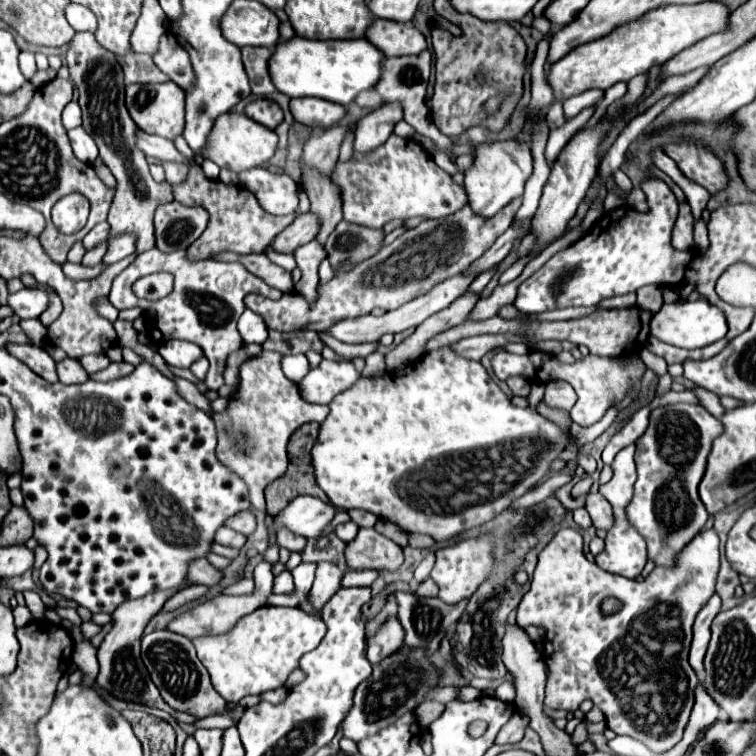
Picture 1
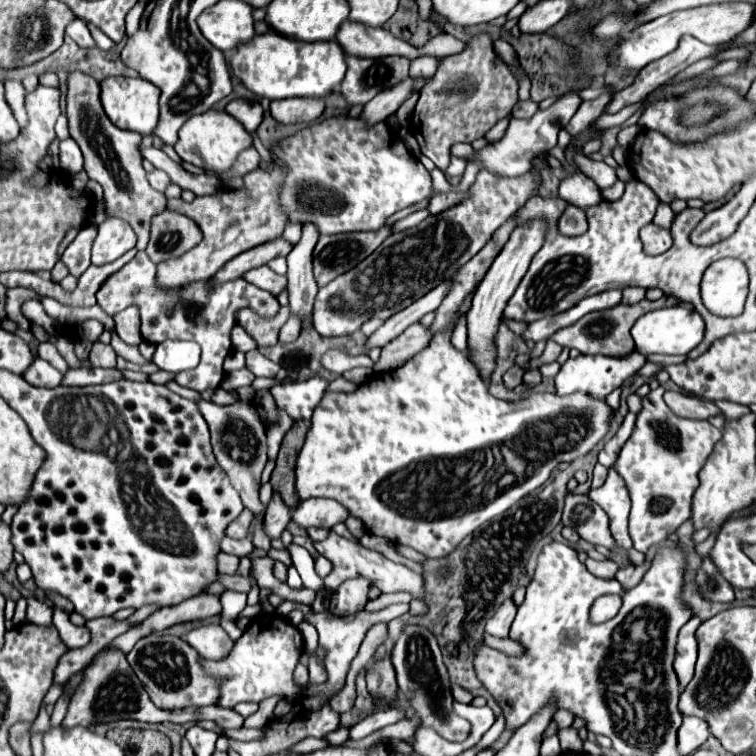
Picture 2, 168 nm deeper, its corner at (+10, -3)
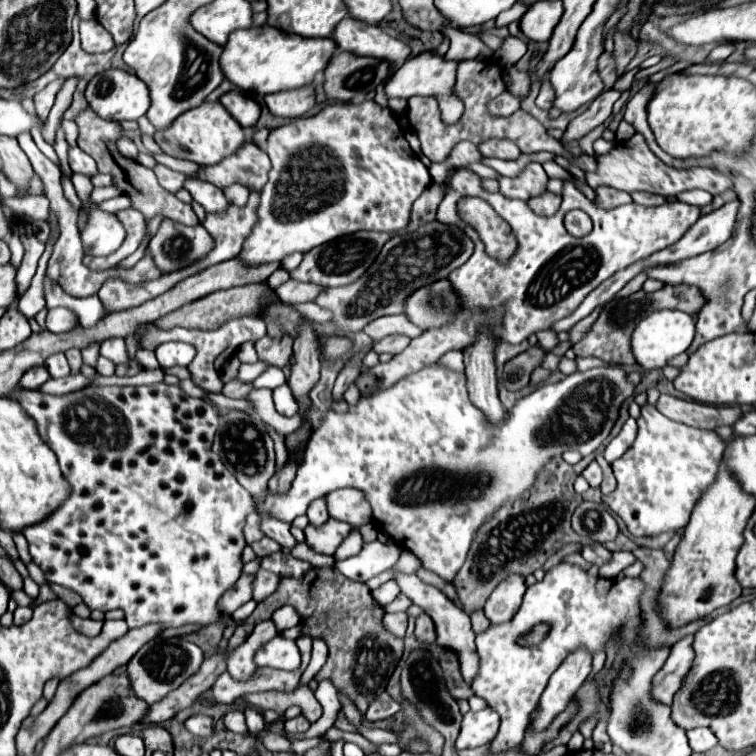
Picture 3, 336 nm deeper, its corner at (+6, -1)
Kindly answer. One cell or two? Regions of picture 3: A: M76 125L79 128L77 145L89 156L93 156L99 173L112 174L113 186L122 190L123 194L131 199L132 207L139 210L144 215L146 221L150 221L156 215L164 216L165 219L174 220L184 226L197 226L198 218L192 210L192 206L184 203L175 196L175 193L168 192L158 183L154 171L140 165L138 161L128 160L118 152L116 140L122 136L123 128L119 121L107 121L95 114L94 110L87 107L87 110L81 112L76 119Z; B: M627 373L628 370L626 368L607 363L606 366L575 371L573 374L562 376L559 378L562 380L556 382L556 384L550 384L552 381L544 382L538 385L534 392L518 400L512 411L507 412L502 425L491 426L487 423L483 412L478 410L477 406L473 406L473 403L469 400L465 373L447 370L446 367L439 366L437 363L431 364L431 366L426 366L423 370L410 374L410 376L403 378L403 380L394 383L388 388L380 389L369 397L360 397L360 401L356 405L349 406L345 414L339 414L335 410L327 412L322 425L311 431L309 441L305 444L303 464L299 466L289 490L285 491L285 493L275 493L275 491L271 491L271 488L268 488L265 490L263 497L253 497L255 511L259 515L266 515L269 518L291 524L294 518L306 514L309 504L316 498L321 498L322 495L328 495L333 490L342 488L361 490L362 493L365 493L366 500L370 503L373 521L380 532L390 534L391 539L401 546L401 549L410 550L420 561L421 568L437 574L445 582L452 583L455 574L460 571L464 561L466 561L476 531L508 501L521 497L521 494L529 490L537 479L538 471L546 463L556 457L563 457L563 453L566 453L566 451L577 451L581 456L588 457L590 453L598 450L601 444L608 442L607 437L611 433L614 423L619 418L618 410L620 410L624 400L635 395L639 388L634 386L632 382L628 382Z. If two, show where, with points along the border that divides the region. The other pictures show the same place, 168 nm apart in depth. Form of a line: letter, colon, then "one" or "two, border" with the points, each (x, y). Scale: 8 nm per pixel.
A: one
B: one

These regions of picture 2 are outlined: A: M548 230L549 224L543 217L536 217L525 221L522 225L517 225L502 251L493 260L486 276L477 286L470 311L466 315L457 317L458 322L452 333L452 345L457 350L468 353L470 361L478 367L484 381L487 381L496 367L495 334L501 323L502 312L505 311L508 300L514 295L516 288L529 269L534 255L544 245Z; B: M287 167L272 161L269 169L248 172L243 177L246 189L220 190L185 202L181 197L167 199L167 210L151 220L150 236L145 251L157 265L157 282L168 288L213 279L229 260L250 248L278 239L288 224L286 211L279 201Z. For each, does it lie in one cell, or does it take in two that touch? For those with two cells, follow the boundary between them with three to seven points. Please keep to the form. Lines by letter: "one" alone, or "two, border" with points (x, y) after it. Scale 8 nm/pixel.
A: two, border (466, 315), (466, 333), (466, 351)
B: two, border (167, 209), (177, 211), (189, 217), (197, 225), (202, 236), (193, 248), (156, 264)

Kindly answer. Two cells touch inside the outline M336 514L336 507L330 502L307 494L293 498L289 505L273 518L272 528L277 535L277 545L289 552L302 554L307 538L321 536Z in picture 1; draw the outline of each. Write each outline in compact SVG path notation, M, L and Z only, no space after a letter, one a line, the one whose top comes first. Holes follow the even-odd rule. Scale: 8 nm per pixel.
M303 494L293 498L283 511L274 516L272 528L275 533L284 527L304 538L316 538L321 536L336 514L332 503Z
M282 527L278 529L277 533L277 545L289 552L297 552L302 554L304 547L307 544L307 538L297 535L297 533L292 533L288 529Z

